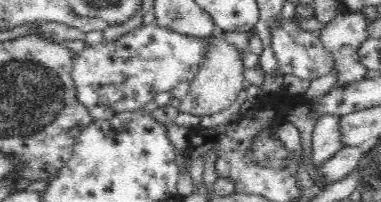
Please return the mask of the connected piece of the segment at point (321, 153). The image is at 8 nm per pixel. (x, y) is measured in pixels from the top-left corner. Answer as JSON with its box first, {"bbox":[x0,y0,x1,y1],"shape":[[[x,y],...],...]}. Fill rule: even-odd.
{"bbox":[312,114,342,167],"shape":[[[324,114],[316,119],[312,136],[312,160],[315,167],[324,166],[342,148],[340,115]]]}

